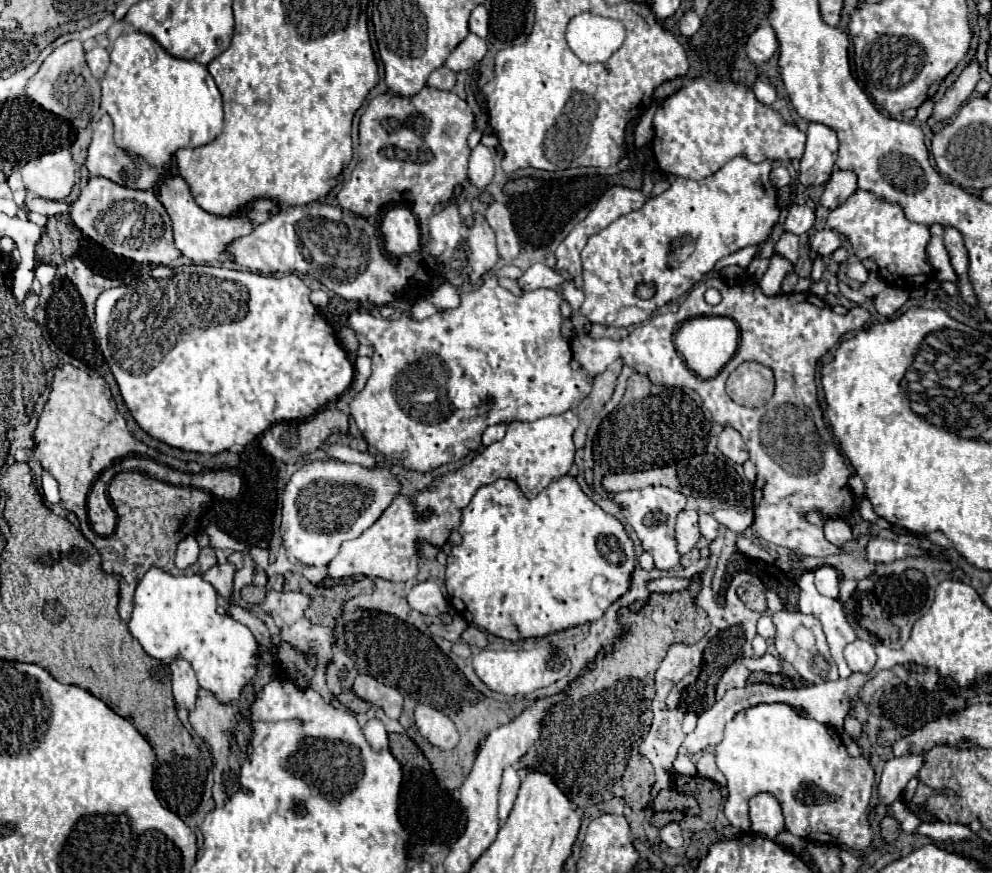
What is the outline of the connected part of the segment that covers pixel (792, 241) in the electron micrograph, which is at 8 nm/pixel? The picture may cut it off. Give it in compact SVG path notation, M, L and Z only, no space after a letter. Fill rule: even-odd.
M780 235L780 239L776 241L774 253L782 255L784 259L788 259L792 265L796 265L798 261L798 237L796 235Z

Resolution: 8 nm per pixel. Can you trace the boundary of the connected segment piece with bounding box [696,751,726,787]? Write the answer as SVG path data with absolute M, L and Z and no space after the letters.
M706 751L700 759L698 759L698 763L696 763L696 769L698 769L698 775L700 777L706 777L706 779L712 779L714 783L718 783L720 787L722 785L726 785L726 779L724 779L724 775L720 773L720 769L716 767L716 761L714 761L714 753L710 753L710 751Z

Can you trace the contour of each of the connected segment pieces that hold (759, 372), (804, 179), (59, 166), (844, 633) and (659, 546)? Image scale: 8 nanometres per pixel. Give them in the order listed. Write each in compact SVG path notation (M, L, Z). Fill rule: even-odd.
M744 363L726 381L728 395L746 407L760 407L774 393L774 375L768 367Z
M810 123L806 131L806 151L800 159L800 183L822 185L828 181L838 157L836 131L822 123Z
M68 149L46 153L22 167L24 187L42 199L66 199L76 183L76 169Z
M802 573L800 581L798 581L800 593L798 593L798 605L800 611L802 607L806 607L806 613L812 613L820 619L824 633L826 633L826 641L830 647L830 653L834 657L834 661L838 663L838 671L840 677L848 677L852 675L850 667L844 661L844 647L846 643L856 639L856 633L852 629L852 625L846 619L846 611L844 605L838 603L836 599L828 599L824 595L820 595L814 587L814 573Z
M656 485L656 487L646 487L640 491L626 491L626 493L614 493L614 503L622 505L626 521L634 527L644 551L648 551L654 557L656 569L670 571L678 561L680 555L676 551L676 539L674 539L674 525L678 513L684 509L686 497L678 491L672 491L668 487Z

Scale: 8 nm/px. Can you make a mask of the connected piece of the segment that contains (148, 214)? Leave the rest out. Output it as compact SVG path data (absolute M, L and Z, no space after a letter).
M90 177L82 187L80 197L70 205L70 217L82 235L100 243L114 255L132 259L136 263L170 265L182 255L174 245L170 215L152 191L134 191L104 177Z

